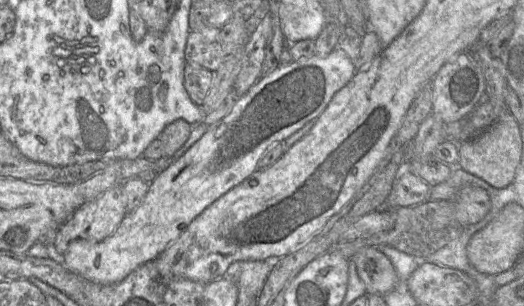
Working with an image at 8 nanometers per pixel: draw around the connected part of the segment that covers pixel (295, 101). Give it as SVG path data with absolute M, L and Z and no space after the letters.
M341 48L325 57L312 56L283 64L261 77L247 93L239 96L231 112L217 124L208 127L205 134L168 169L150 183L149 190L139 207L127 212L117 229L100 242L77 239L72 241L62 256L50 245L50 257L82 278L99 284L120 282L139 266L153 261L171 243L176 241L189 224L208 206L258 170L258 162L266 151L282 143L307 123L314 122L326 109L336 92L355 75L354 62Z

